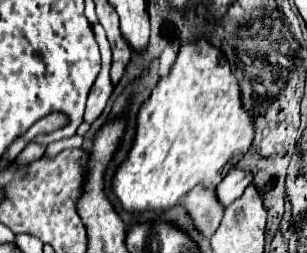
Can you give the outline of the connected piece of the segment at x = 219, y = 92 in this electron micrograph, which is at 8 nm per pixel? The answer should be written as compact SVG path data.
M204 37L184 43L168 75L160 77L150 99L140 107L134 145L112 179L114 195L120 199L126 211L166 211L180 203L180 199L188 195L188 191L192 191L192 187L196 187L198 183L204 183L206 187L216 187L230 171L230 167L236 165L250 149L254 129L254 117L242 105L238 81L222 51Z

